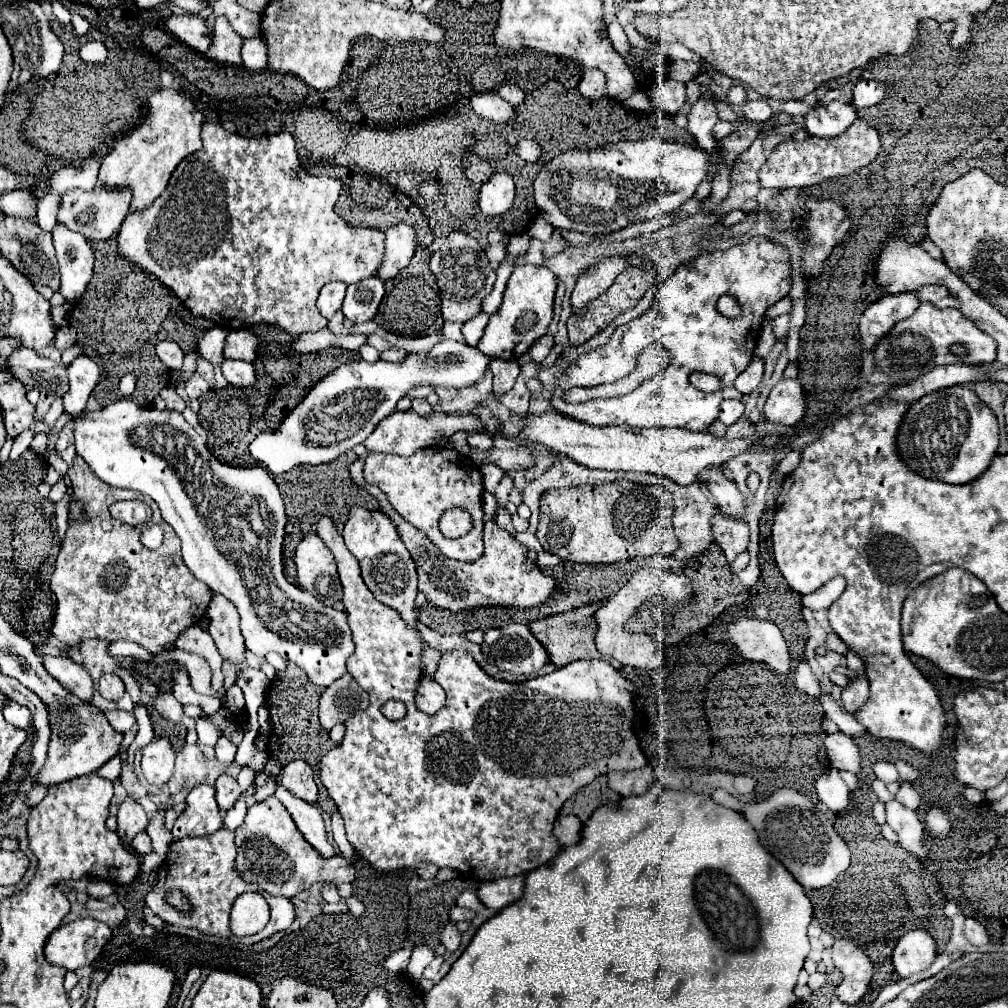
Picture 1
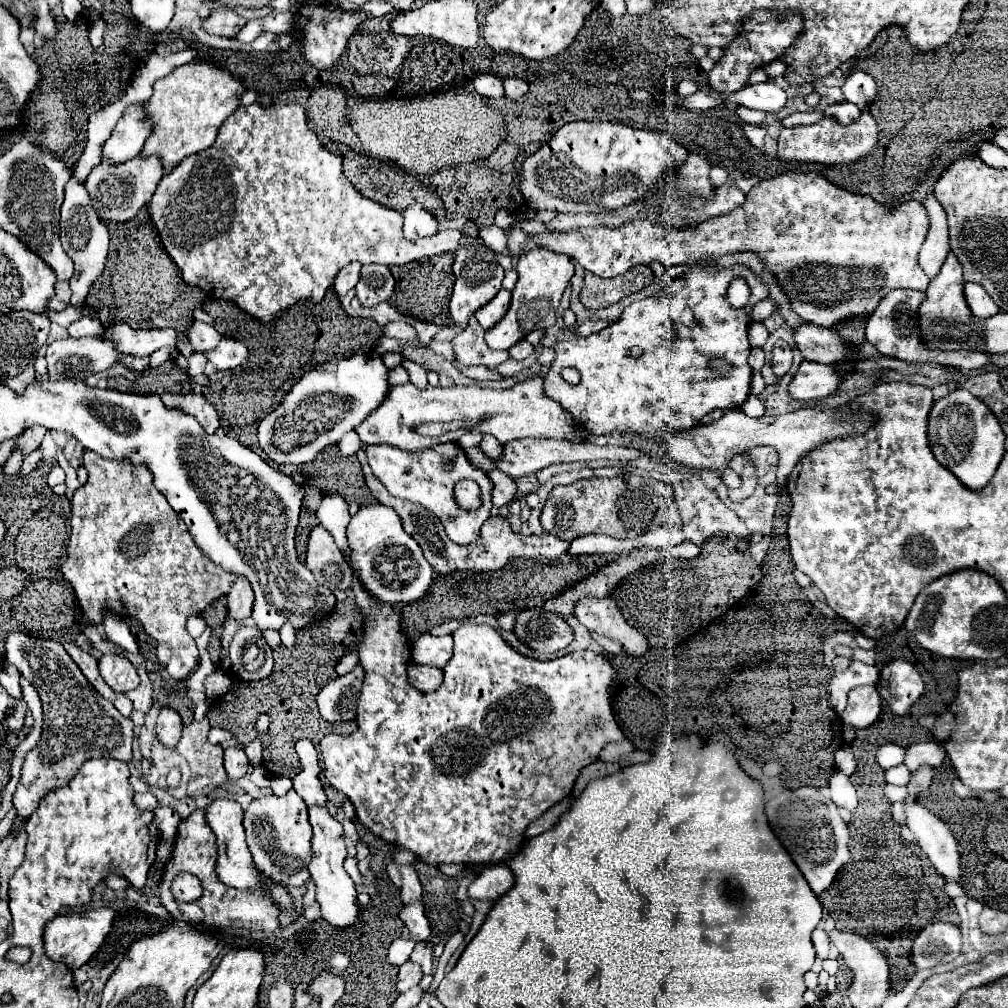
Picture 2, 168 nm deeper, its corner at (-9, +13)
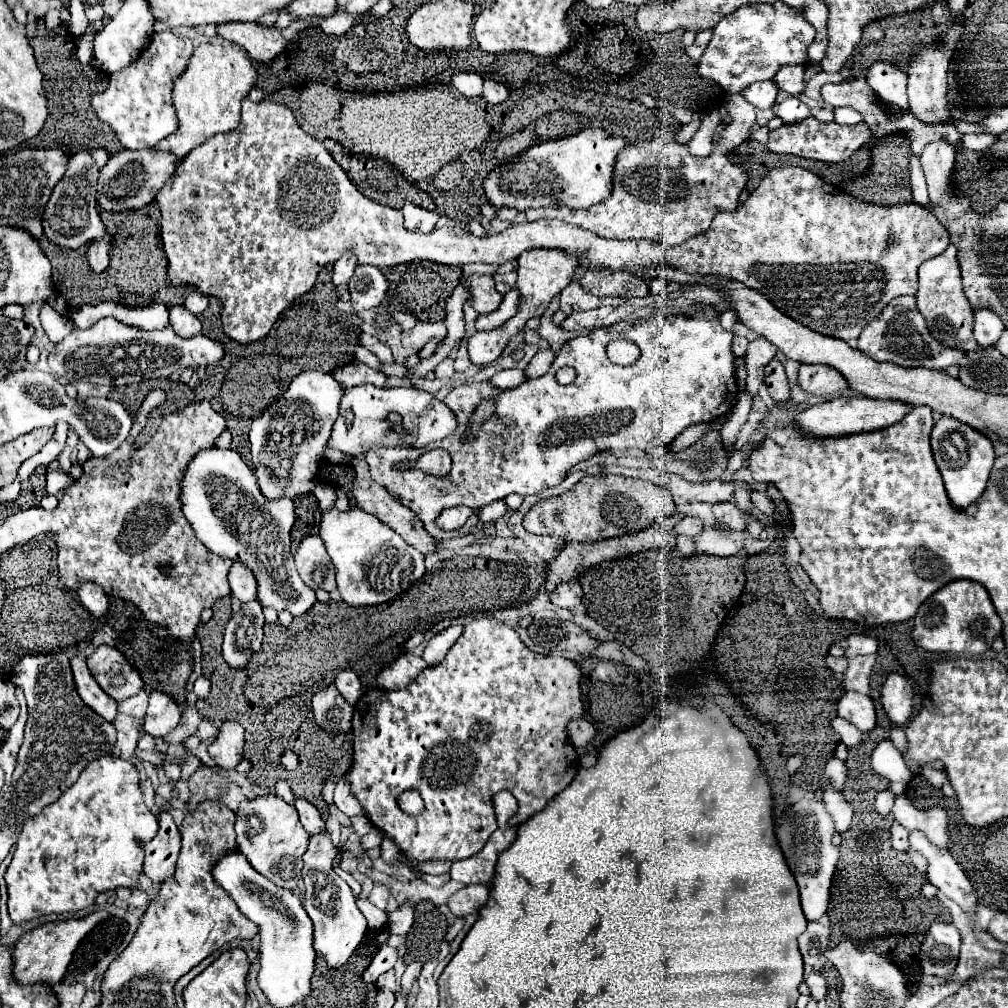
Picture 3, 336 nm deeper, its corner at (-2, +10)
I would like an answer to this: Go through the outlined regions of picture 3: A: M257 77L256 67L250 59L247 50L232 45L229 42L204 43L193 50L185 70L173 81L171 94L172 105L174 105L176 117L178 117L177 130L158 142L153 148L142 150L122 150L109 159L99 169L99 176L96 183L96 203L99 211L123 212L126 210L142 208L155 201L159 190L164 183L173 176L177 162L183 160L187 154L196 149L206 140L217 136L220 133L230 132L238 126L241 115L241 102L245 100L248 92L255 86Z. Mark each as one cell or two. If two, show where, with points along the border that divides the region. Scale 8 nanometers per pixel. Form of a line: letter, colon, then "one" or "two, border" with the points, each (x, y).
A: two, border (152, 148), (169, 151), (178, 160)

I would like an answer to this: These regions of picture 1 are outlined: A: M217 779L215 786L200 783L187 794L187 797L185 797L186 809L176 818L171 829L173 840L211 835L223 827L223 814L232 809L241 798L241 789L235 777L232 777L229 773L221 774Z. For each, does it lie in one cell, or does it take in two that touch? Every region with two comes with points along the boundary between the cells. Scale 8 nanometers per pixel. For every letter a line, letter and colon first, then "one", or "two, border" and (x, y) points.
A: two, border (215, 786), (215, 802), (222, 814)

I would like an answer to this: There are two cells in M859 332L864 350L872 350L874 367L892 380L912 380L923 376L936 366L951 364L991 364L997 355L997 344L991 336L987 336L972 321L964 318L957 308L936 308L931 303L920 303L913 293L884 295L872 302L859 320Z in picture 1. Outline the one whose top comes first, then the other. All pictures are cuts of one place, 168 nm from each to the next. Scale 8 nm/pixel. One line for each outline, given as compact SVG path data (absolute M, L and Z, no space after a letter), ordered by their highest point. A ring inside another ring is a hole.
M913 293L884 295L872 302L859 320L859 332L864 350L872 350L877 342L888 335L891 328L914 314L920 306Z
M920 303L914 314L897 322L872 351L876 370L888 375L892 380L912 380L936 366L991 364L996 359L997 344L972 321L964 318L959 309L941 309L931 303Z

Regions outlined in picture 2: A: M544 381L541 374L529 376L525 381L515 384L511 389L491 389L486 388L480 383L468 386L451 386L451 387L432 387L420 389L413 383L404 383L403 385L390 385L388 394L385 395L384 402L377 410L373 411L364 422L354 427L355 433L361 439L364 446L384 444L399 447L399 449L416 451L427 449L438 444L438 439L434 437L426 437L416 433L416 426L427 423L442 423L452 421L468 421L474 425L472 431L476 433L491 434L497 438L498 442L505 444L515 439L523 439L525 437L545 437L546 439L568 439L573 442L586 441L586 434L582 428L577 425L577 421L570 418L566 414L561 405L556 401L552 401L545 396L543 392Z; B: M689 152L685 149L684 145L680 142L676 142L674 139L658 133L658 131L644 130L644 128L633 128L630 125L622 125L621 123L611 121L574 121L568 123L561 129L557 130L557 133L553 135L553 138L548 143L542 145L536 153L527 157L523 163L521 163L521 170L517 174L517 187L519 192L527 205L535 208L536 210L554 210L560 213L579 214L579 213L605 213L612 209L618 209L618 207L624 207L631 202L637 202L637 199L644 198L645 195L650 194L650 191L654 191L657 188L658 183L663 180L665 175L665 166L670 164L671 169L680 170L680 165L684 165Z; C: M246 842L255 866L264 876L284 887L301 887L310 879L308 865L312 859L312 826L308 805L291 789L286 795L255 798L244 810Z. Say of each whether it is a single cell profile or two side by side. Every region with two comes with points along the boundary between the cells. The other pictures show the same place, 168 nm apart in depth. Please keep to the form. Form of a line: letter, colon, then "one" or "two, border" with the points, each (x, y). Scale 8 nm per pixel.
A: one
B: one
C: one

